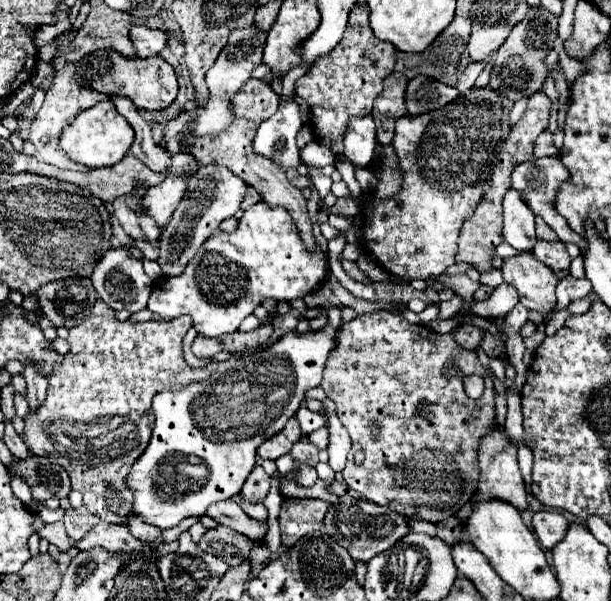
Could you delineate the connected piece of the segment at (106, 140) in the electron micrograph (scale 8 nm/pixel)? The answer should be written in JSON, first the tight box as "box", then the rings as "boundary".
{"box":[59,99,135,169],"boundary":[[[105,99],[105,101],[99,101],[97,105],[93,105],[91,109],[81,111],[75,117],[75,121],[63,129],[61,139],[59,139],[59,149],[75,163],[81,163],[89,169],[97,169],[97,167],[109,167],[109,165],[119,163],[125,157],[125,153],[129,151],[133,139],[135,139],[135,133],[129,127],[127,119],[123,115],[119,115],[113,101]]]}

